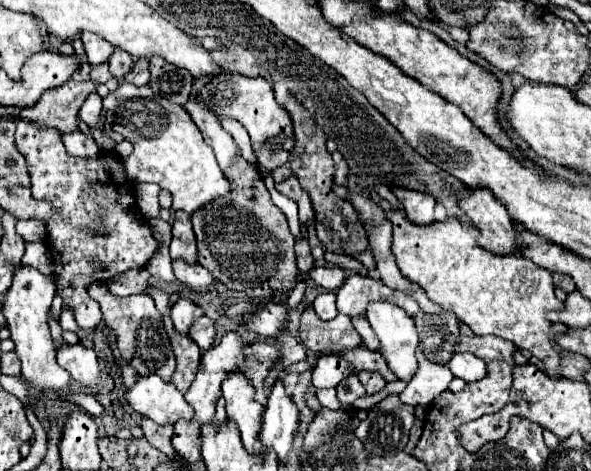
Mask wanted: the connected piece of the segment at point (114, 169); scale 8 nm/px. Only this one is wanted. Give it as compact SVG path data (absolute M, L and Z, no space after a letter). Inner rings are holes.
M20 120L16 128L16 146L24 154L28 162L28 172L32 178L32 196L38 200L52 200L54 208L60 210L60 216L52 218L52 222L46 224L46 236L48 236L48 250L54 260L54 272L56 272L56 288L62 290L64 304L68 304L74 310L74 318L78 326L86 332L86 338L80 340L84 346L94 346L94 336L90 330L96 328L96 324L102 320L100 306L88 296L86 288L92 282L108 282L114 278L118 272L130 270L130 268L144 268L148 258L158 248L158 242L154 240L150 226L142 220L140 214L130 212L134 200L132 200L132 184L128 178L124 178L122 170L122 158L116 152L98 152L96 158L76 158L70 156L64 150L62 138L54 130L38 130L32 124ZM100 222L108 222L108 236L92 234L86 228L96 228Z

